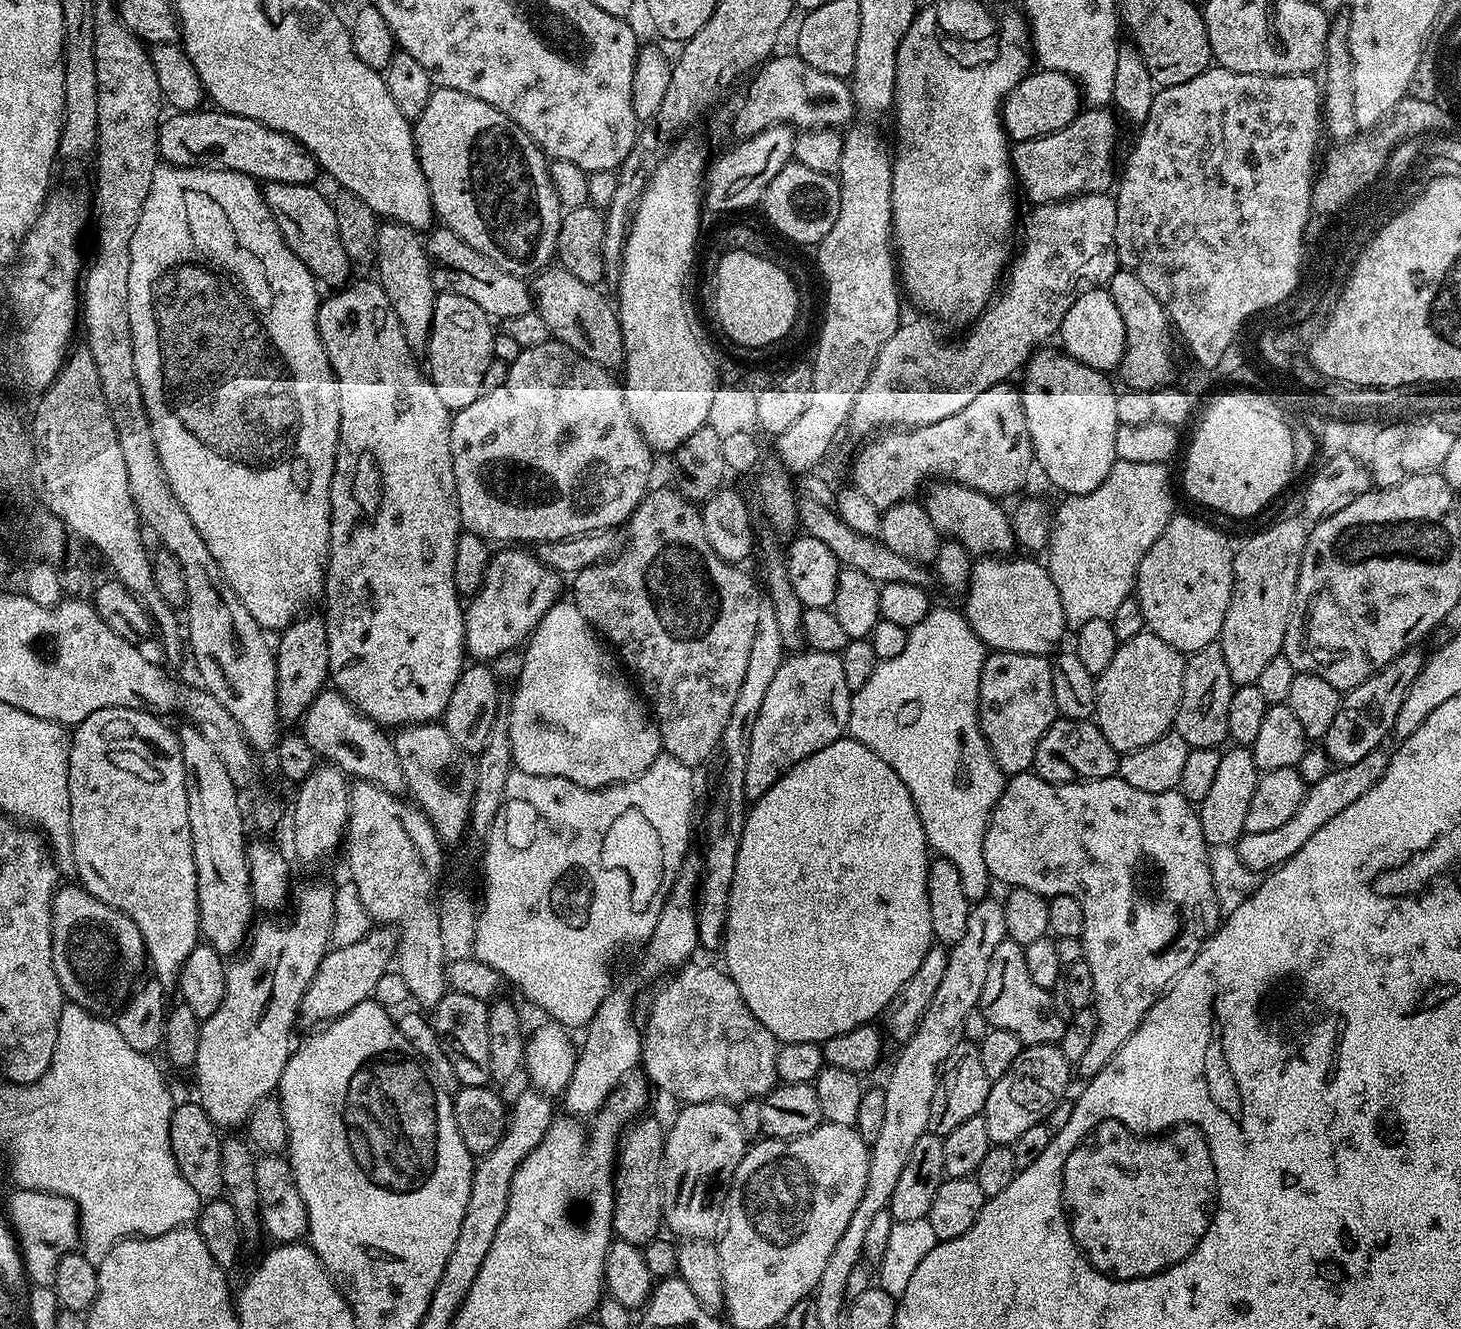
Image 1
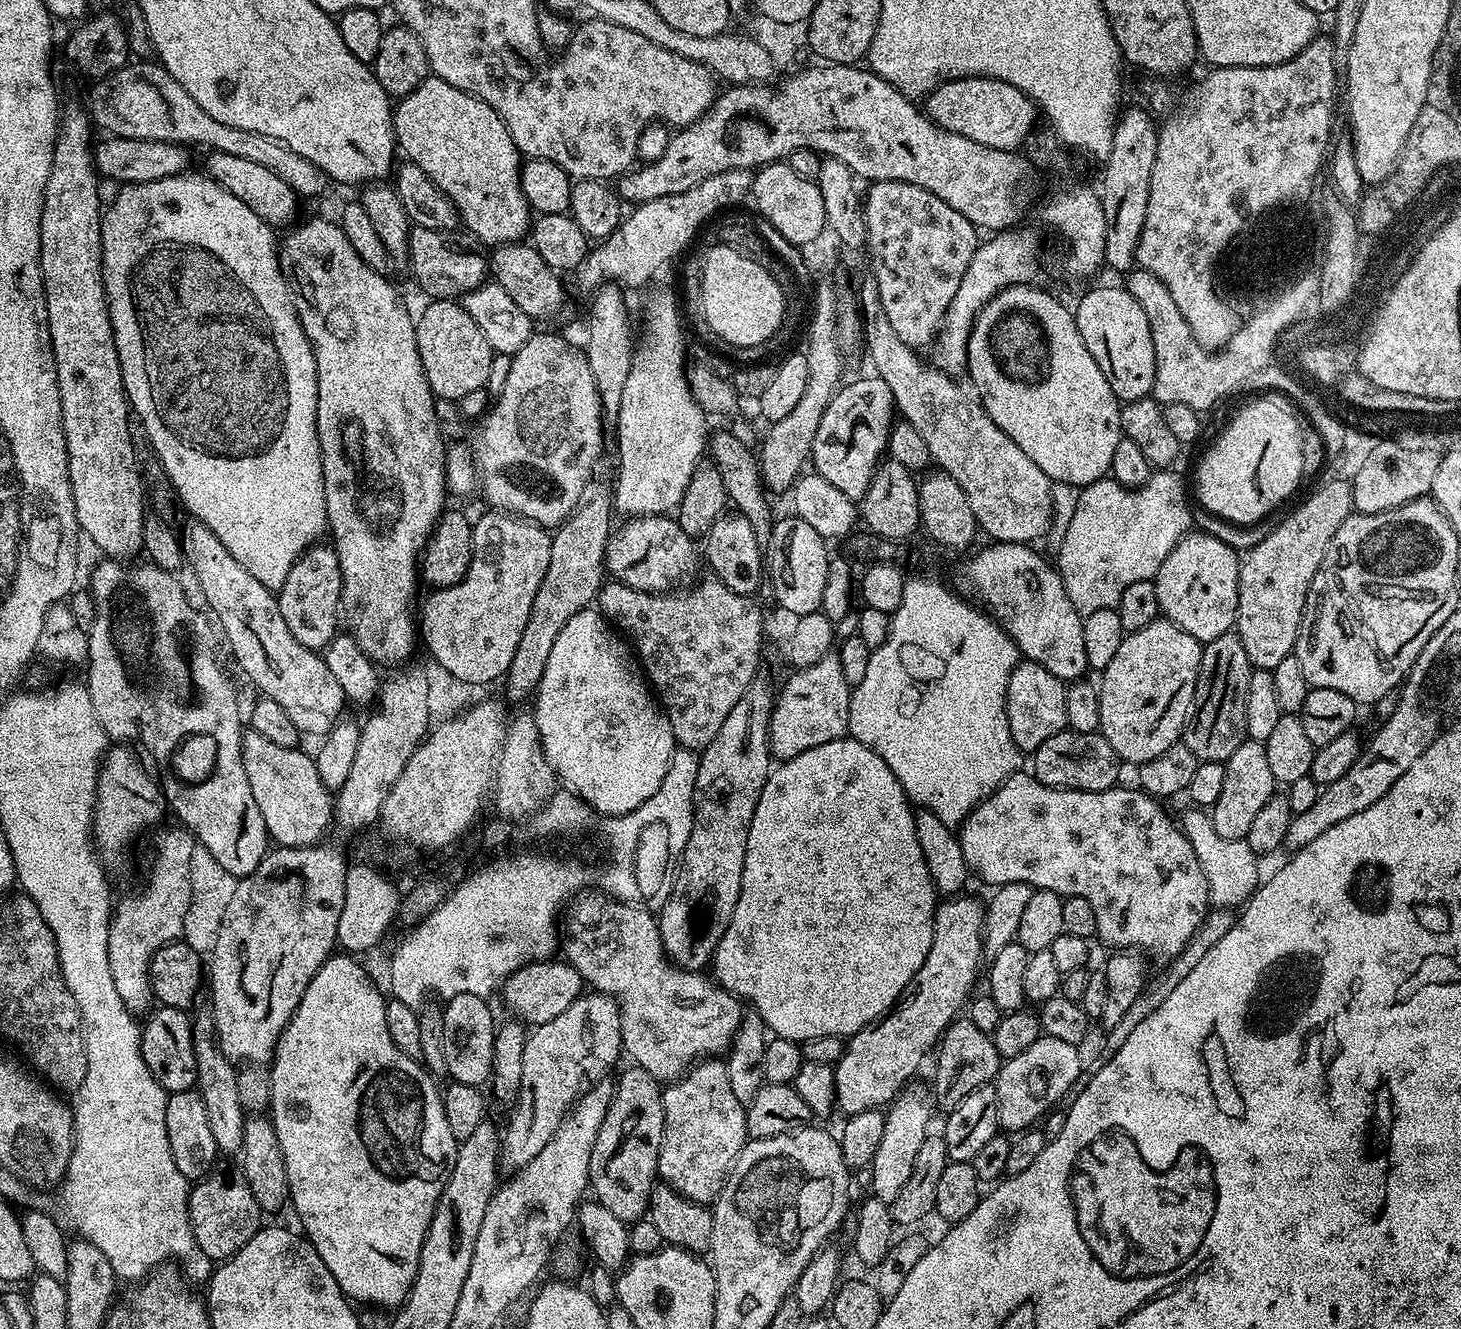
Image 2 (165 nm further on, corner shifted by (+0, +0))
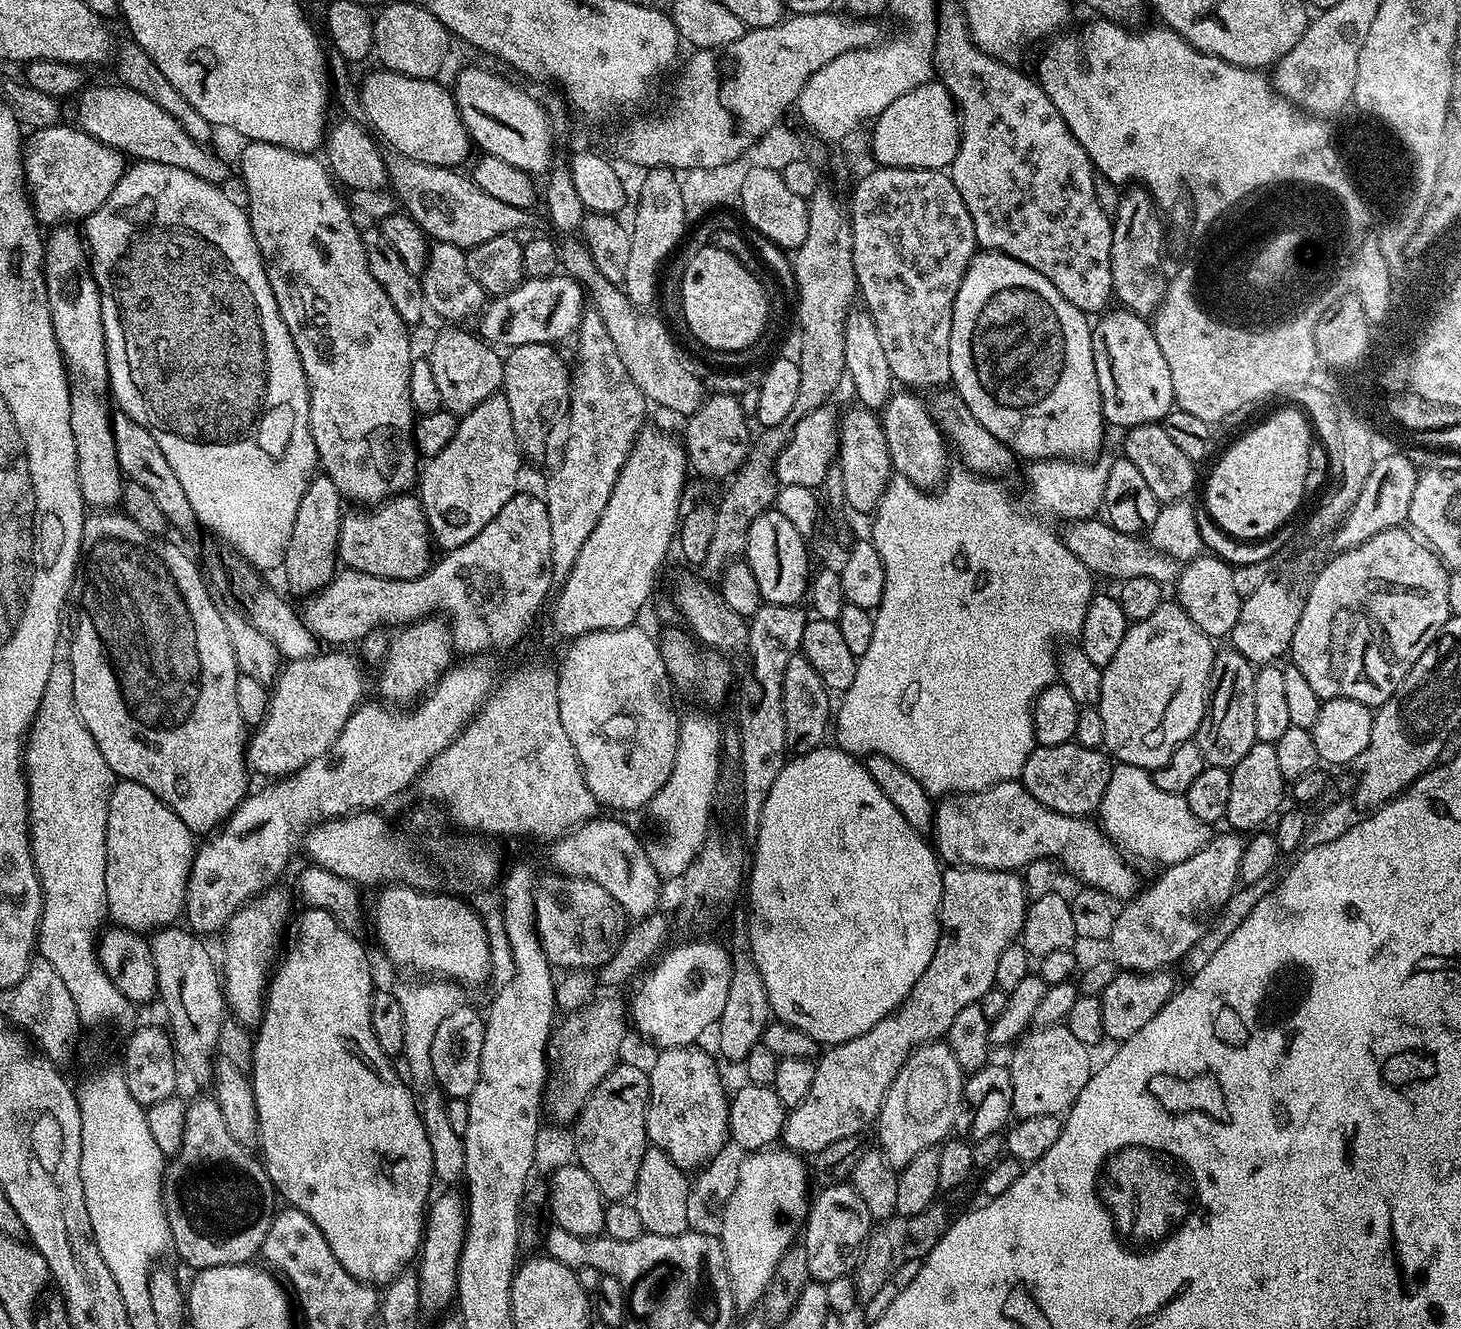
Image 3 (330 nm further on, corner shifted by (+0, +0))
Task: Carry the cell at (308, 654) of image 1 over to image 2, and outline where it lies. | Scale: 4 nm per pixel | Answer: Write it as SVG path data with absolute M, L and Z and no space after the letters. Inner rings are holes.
M317 542L296 559L296 565L286 574L286 582L278 589L278 599L282 618L290 626L290 634L302 646L313 650L322 650L338 634L336 619L342 616L342 574L335 547Z

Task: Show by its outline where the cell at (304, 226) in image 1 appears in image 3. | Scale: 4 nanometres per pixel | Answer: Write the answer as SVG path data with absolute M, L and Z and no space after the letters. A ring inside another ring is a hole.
M119 82L111 83L104 84L101 88L88 86L79 93L80 105L76 108L76 116L80 119L77 121L81 130L98 138L98 142L109 144L117 152L124 153L125 157L131 158L133 161L162 162L162 166L178 166L178 170L190 170L190 174L198 174L198 178L211 184L220 186L225 183L223 180L228 176L228 164L218 153L211 152L211 147L190 138L190 134L186 134L186 130L182 130L180 123L174 118L170 118L170 114L166 114L166 110L162 110L162 106L158 106L158 102L150 102L150 98L124 87Z

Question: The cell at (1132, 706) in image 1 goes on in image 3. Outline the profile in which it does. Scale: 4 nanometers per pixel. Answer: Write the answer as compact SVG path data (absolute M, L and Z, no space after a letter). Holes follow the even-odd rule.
M1169 602L1160 603L1158 610L1154 610L1154 614L1150 614L1150 618L1142 618L1141 620L1129 623L1128 629L1126 630L1126 638L1122 638L1122 643L1118 646L1117 652L1114 653L1114 658L1110 658L1110 662L1102 670L1101 674L1101 696L1098 707L1102 714L1104 748L1110 753L1113 761L1121 764L1129 764L1130 766L1138 766L1139 768L1147 768L1149 770L1158 769L1166 762L1170 762L1170 754L1174 754L1176 747L1182 742L1193 739L1197 730L1199 730L1200 723L1204 721L1206 697L1209 695L1208 679L1210 678L1212 658L1214 655L1213 637L1207 636L1206 633L1188 617L1186 610L1179 602L1168 603Z

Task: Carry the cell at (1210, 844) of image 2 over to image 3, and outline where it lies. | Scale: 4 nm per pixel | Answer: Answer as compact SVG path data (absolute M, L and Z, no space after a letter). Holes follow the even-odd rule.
M1117 763L1113 767L1110 782L1106 782L1106 794L1102 794L1098 820L1104 835L1125 853L1133 852L1144 860L1157 860L1160 866L1186 862L1201 852L1210 839L1209 825L1190 814L1184 796L1158 790L1149 769L1129 764Z

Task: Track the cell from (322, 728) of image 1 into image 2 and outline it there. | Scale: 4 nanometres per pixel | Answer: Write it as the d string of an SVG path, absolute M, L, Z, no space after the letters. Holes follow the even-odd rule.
M195 518L189 521L184 532L182 530L184 558L196 575L196 584L205 602L212 607L211 615L219 631L222 636L224 631L228 639L228 648L237 666L248 675L257 693L274 698L274 702L286 710L300 733L325 737L346 712L346 697L342 686L338 686L338 678L330 674L330 666L326 666L319 651L302 646L302 642L290 634L290 626L286 626L286 618L282 618L277 593L262 586L203 522Z

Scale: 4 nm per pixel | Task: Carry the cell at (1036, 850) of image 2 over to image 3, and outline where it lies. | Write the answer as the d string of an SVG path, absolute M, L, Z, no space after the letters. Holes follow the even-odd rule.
M1019 779L1004 780L985 792L945 796L935 805L935 809L936 818L931 826L931 831L936 832L934 851L945 865L1016 872L1023 870L1030 862L1047 858L1059 862L1065 873L1073 872L1081 880L1081 885L1102 890L1117 901L1124 902L1137 895L1135 870L1123 860L1125 857L1121 849L1104 835L1104 829L1099 823L1082 816L1067 816L1042 806L1038 798L1034 798L1024 789Z

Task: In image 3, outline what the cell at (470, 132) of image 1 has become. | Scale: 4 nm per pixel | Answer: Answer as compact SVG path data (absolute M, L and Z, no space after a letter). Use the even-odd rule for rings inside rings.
M379 70L372 72L360 87L361 108L365 110L365 121L370 125L371 131L393 152L400 152L406 158L416 159L418 163L436 164L438 167L455 169L468 156L470 137L460 121L460 111L456 105L455 95L448 92L442 85L436 84L435 79L423 80L410 78L397 72Z

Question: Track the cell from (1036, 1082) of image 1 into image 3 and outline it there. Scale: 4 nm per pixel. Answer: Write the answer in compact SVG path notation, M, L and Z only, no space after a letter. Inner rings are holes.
M1066 1026L1029 1031L1012 1050L1012 1111L1022 1120L1067 1113L1094 1071L1089 1045L1078 1042Z

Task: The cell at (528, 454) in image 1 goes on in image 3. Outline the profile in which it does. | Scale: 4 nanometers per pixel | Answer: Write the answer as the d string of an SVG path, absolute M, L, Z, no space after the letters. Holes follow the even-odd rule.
M523 344L511 349L504 360L502 392L509 400L513 426L523 455L532 460L559 461L568 441L570 368L551 344Z

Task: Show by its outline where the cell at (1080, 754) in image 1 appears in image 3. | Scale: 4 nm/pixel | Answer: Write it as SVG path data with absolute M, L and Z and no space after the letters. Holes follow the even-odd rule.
M1075 742L1045 748L1037 746L1030 758L1026 758L1022 783L1028 793L1042 802L1042 806L1067 816L1088 818L1100 807L1113 767L1113 761L1099 748L1087 748Z

